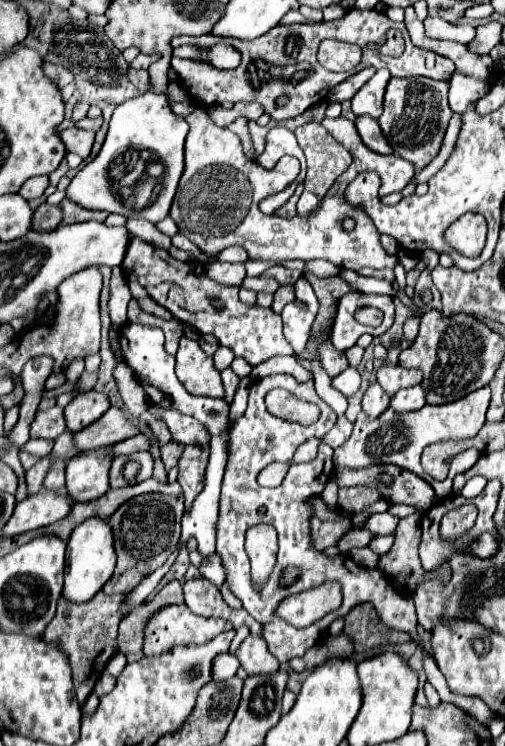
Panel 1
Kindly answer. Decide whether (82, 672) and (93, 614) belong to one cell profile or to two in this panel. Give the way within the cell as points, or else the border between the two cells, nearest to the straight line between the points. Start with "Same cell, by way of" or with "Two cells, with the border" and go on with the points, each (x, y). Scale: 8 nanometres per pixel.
Same cell, by way of (92, 642)

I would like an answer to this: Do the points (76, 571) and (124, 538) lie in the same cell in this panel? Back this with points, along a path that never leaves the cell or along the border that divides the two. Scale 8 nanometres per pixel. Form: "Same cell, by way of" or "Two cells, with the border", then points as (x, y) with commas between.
Two cells, with the border (102, 591), (107, 580), (113, 575), (116, 566), (114, 532), (108, 519)

